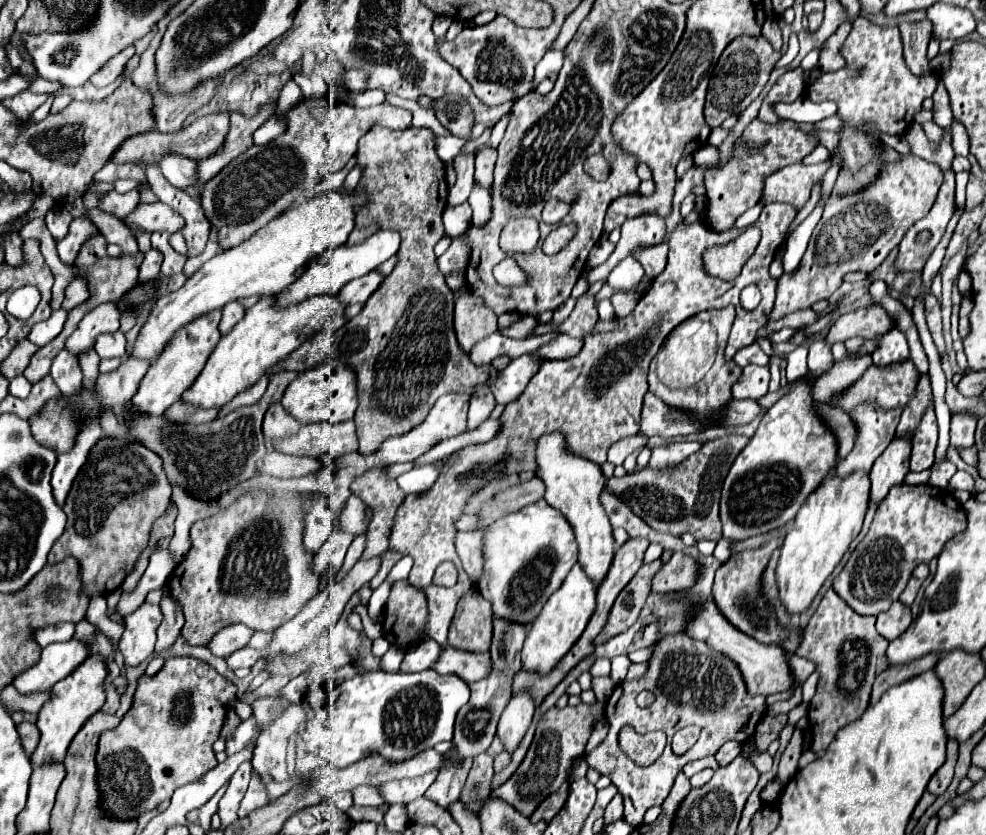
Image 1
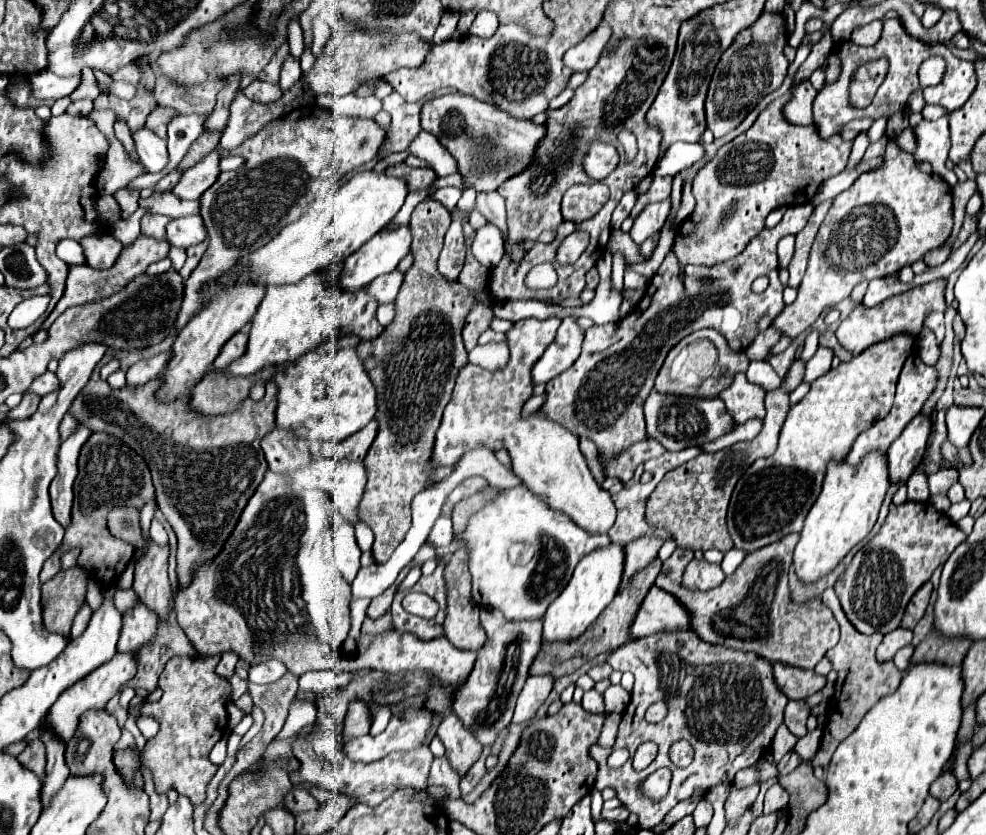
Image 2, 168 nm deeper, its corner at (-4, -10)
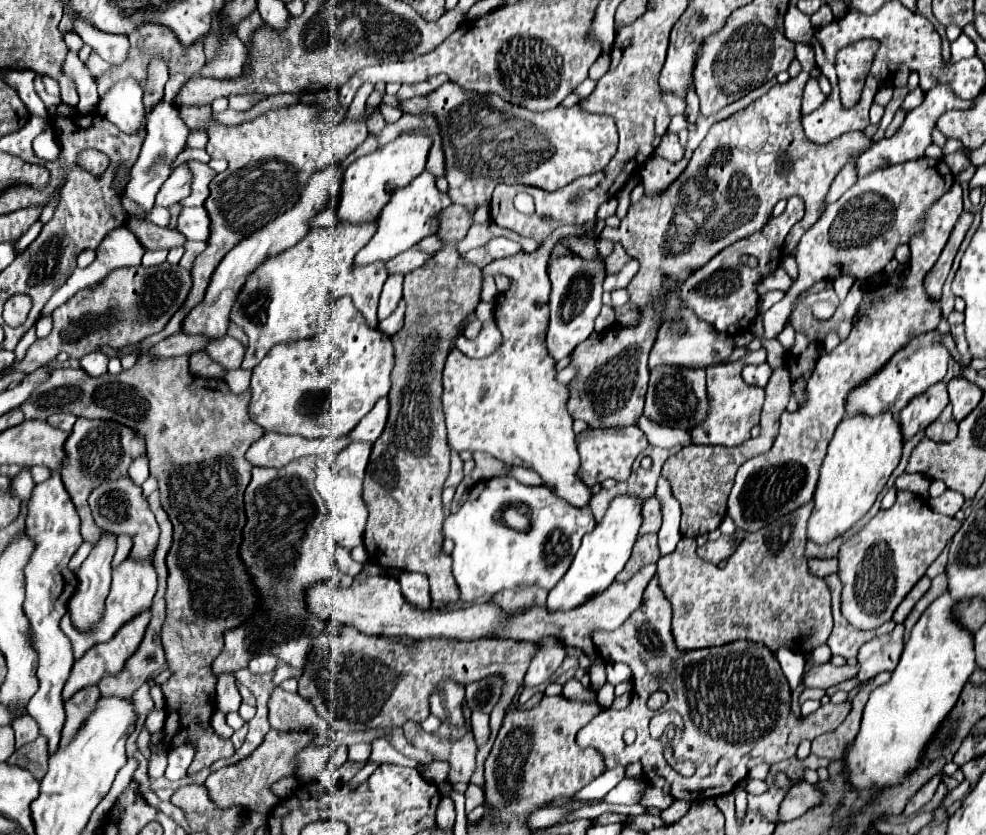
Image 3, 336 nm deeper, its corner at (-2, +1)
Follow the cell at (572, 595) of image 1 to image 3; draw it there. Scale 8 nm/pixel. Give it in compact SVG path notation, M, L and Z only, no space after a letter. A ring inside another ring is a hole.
M618 495L610 501L604 519L600 523L596 523L594 531L584 535L582 545L580 545L570 569L558 581L558 585L550 591L548 601L546 601L546 607L550 611L574 609L574 607L582 605L584 601L588 601L590 597L594 597L610 587L610 583L616 579L616 573L620 573L624 569L626 561L630 559L634 541L638 537L638 529L642 525L642 503L644 501L634 495Z

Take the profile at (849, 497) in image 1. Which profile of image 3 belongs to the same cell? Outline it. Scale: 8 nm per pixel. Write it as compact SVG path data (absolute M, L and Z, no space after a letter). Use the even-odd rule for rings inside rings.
M890 411L874 417L858 413L840 421L820 469L820 481L814 493L814 511L808 521L810 541L826 545L868 513L888 477L900 463L902 445L904 439L898 419Z

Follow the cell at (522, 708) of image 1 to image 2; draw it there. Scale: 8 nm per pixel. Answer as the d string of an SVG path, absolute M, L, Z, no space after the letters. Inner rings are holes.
M530 676L526 680L520 696L518 696L512 722L514 724L522 724L522 722L532 720L534 714L538 712L538 708L548 698L552 686L554 686L554 678L552 676Z

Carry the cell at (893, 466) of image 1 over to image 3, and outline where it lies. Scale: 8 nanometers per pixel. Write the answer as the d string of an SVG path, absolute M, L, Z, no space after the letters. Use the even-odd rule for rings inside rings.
M940 381L914 397L902 411L900 411L900 427L904 441L914 437L918 431L924 431L944 409L948 403L946 385Z

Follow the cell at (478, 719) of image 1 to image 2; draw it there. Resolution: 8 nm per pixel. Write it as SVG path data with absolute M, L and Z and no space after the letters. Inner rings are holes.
M482 608L480 622L488 634L486 644L478 650L478 660L474 664L468 680L458 688L452 704L452 712L462 720L482 746L492 746L498 734L510 724L516 698L526 678L530 676L532 660L536 658L542 644L542 620L506 620L496 608Z

